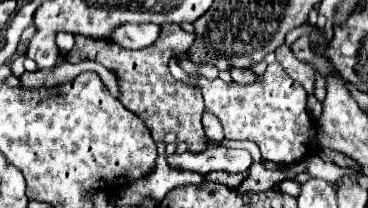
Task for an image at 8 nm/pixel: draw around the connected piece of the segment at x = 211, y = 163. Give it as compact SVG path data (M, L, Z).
M217 147L217 149L207 149L201 153L173 153L167 155L167 163L171 169L179 171L193 171L207 175L211 171L247 171L253 165L251 153L249 151L239 151L239 149L227 149L227 147Z

